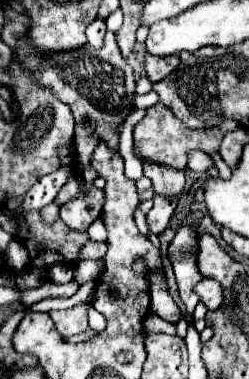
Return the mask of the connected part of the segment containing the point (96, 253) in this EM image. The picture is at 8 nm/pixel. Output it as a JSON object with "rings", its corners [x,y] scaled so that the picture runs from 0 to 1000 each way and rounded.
{"rings":[[[353,633],[337,644],[337,654],[321,654],[321,675],[305,686],[305,697],[337,691],[337,686],[394,686],[418,678],[418,665],[434,660],[426,644],[402,644],[402,639],[378,639],[378,633]]]}

